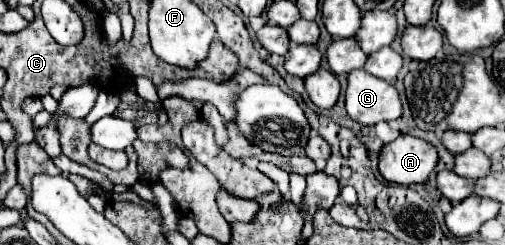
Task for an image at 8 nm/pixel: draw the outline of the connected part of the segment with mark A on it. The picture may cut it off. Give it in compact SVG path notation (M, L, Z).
M401 134L383 146L379 156L379 172L391 184L423 184L435 170L439 158L429 142Z

